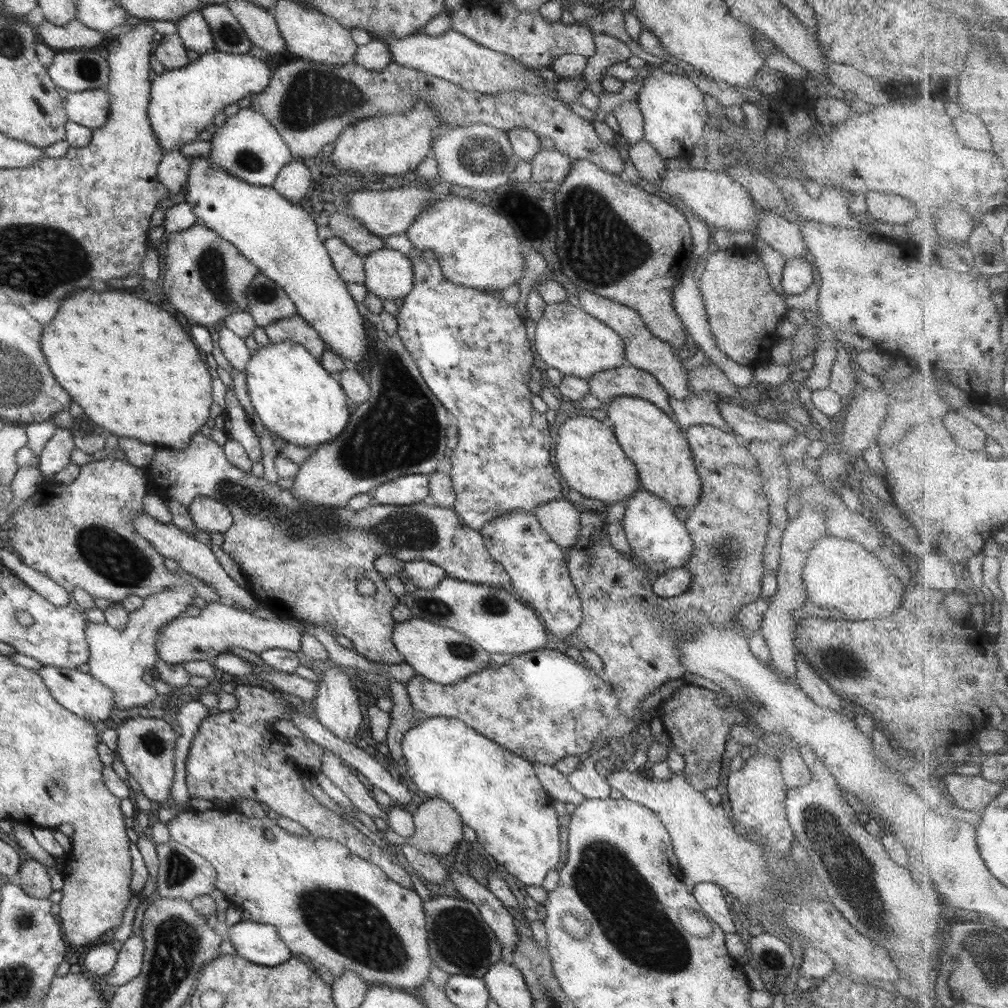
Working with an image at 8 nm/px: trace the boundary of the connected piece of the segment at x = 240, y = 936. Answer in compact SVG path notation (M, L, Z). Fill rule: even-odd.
M240 921L223 936L232 941L237 954L259 966L279 966L294 956L274 926Z

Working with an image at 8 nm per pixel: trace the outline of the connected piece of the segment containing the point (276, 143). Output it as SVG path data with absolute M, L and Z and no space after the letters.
M240 108L237 114L227 116L224 125L217 127L211 139L210 164L224 170L252 186L272 186L278 173L293 159L292 152L278 130L260 112Z

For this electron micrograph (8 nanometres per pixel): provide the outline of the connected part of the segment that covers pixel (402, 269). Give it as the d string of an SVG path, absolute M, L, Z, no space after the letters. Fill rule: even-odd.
M385 246L363 256L365 285L383 301L404 298L414 286L413 264L405 254Z

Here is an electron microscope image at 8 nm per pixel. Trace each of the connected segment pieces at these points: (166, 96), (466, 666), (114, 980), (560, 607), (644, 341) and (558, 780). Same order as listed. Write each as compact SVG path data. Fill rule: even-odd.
M218 50L199 55L192 63L174 70L165 70L151 82L151 97L148 104L148 121L163 153L166 151L181 151L184 143L199 139L199 134L206 130L208 124L214 122L214 117L223 112L228 104L237 103L240 98L255 95L264 91L272 77L270 65L263 58L256 58L249 53L228 54Z
M416 617L404 622L395 622L392 642L404 656L404 662L416 671L416 675L428 678L437 685L462 682L468 675L476 674L484 666L494 663L489 652L464 634Z
M140 930L135 936L130 936L122 946L118 954L118 961L112 971L106 975L105 982L112 986L128 985L143 968L143 955L145 945L143 931Z
M522 508L508 510L506 514L492 518L480 532L490 557L510 575L511 588L536 612L552 636L566 641L580 626L583 616L564 550L546 534L535 514Z
M573 288L578 294L580 301L579 306L586 313L591 314L594 318L608 325L615 330L624 341L625 344L625 360L627 364L635 366L640 370L649 372L656 380L665 388L666 392L672 398L679 401L684 400L690 391L688 390L688 374L684 369L683 357L676 354L675 348L667 342L656 338L645 325L643 318L636 310L628 308L619 302L614 302L603 296L594 294L593 292L578 292L578 288Z
M538 762L530 763L532 763L532 767L536 771L540 784L554 801L561 800L577 806L585 799L584 795L568 785L566 775L554 768L554 765L538 764Z

